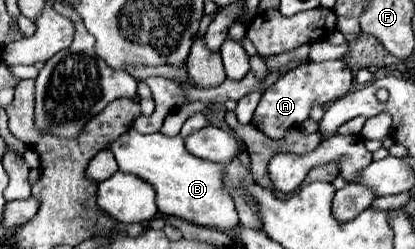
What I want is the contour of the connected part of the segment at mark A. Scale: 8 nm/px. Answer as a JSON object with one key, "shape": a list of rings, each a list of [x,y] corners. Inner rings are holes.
{"shape":[[[344,59],[322,61],[322,63],[310,61],[304,65],[298,65],[296,69],[282,75],[272,87],[268,87],[266,93],[262,93],[260,103],[252,117],[252,125],[256,125],[256,129],[260,129],[264,135],[278,141],[282,139],[282,135],[286,135],[290,127],[300,127],[308,119],[314,103],[320,103],[322,107],[326,107],[328,103],[346,95],[348,89],[352,87],[352,79],[354,79],[352,71]]]}

